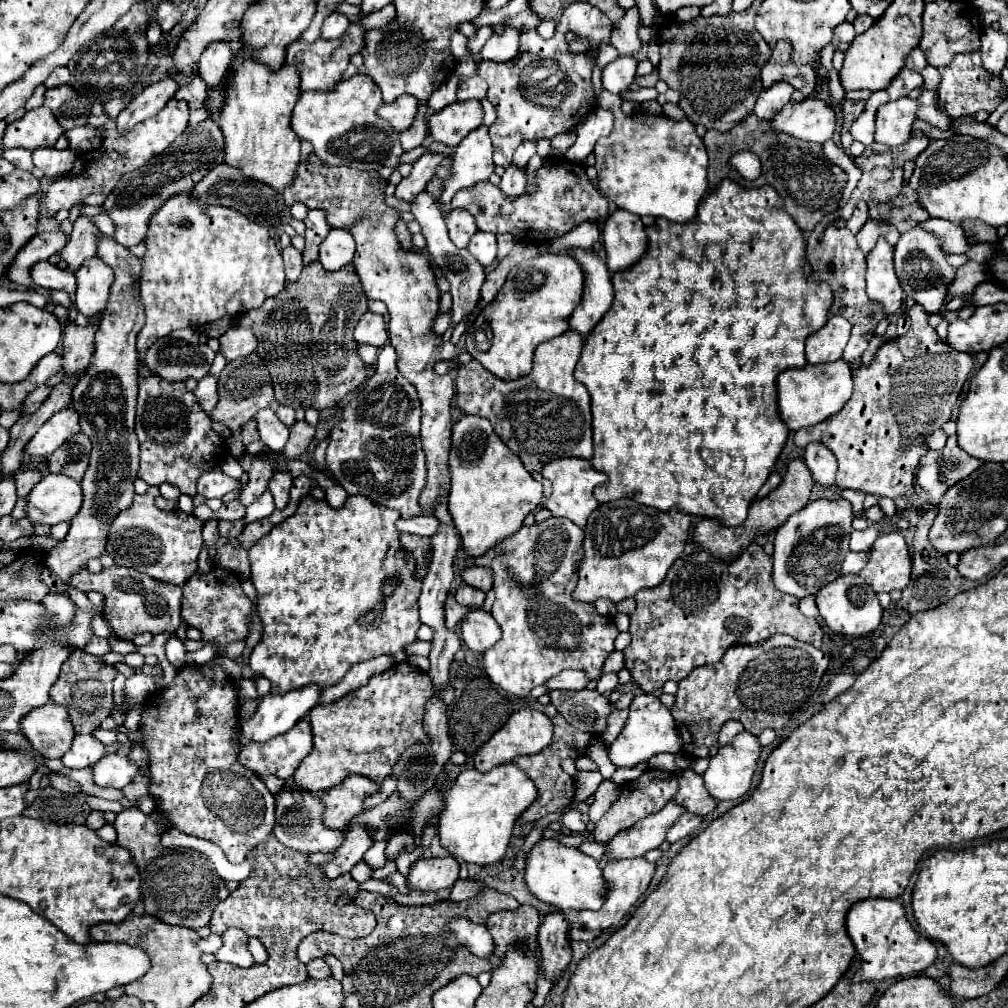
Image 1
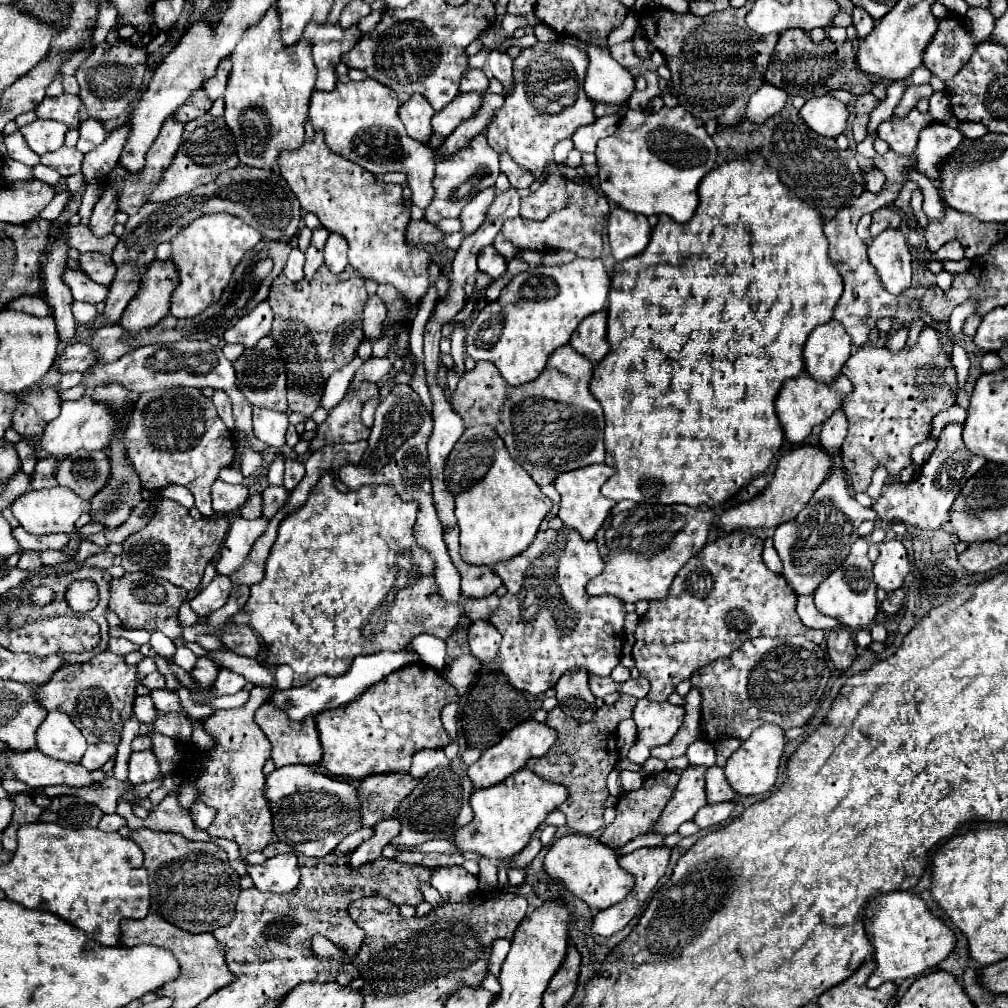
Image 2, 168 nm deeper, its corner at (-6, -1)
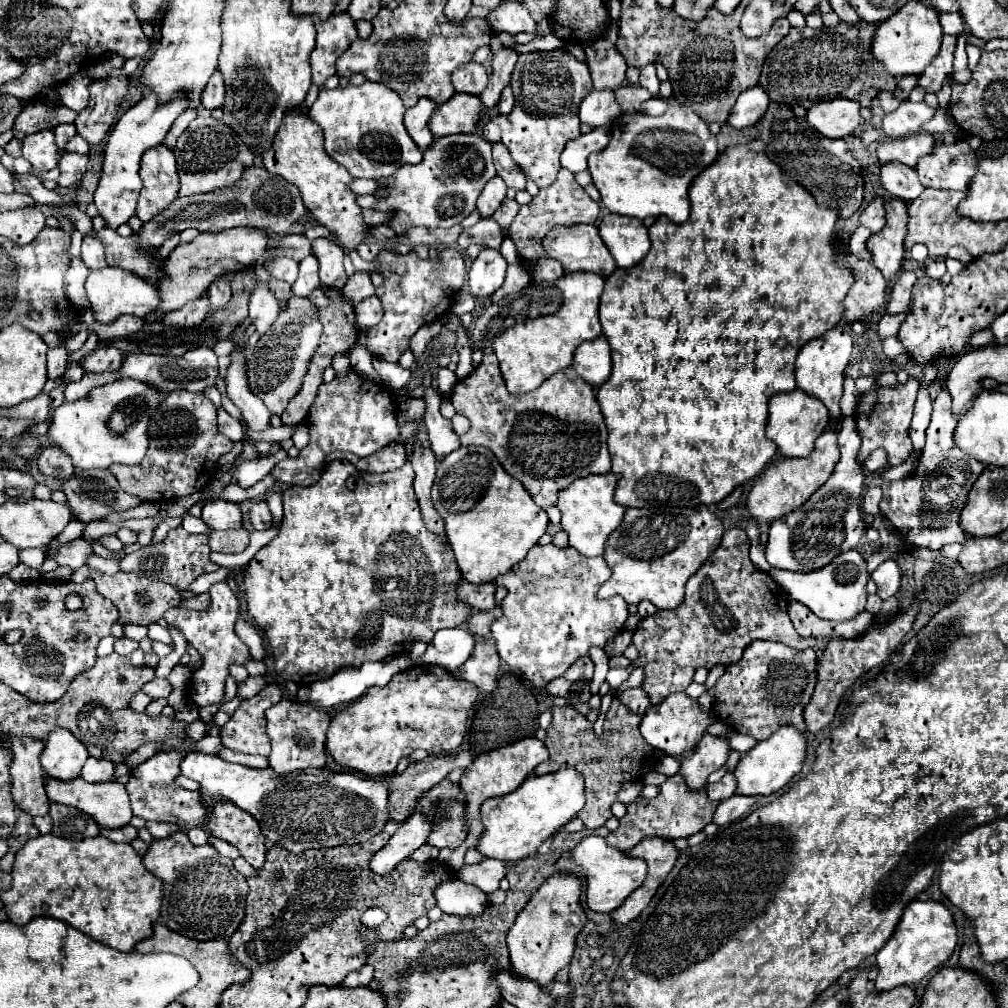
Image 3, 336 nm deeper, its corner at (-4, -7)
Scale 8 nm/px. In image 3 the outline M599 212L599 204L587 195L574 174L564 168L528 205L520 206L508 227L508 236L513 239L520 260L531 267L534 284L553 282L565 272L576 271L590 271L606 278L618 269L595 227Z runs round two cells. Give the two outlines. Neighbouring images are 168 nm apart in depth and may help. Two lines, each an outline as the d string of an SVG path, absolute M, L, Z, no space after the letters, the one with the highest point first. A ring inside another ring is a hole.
M561 168L556 179L544 189L540 189L536 197L528 205L520 206L517 215L508 227L508 236L513 239L521 261L533 271L534 284L553 282L565 275L565 270L558 261L546 253L542 241L553 228L580 224L594 224L599 216L600 206L581 187L573 173Z
M595 224L553 228L543 239L542 247L549 256L561 264L565 272L590 271L590 273L598 273L601 277L606 278L618 269L613 256L601 240Z

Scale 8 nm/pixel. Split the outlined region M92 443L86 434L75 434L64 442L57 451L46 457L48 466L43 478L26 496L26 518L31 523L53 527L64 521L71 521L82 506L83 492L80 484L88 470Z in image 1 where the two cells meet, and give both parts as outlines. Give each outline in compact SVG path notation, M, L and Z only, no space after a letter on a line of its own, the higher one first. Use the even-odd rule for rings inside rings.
M75 434L57 448L57 451L46 457L46 472L63 474L80 483L88 470L91 452L91 439L86 434Z
M45 472L26 501L26 518L31 523L53 527L71 521L79 512L83 502L82 486L63 474Z

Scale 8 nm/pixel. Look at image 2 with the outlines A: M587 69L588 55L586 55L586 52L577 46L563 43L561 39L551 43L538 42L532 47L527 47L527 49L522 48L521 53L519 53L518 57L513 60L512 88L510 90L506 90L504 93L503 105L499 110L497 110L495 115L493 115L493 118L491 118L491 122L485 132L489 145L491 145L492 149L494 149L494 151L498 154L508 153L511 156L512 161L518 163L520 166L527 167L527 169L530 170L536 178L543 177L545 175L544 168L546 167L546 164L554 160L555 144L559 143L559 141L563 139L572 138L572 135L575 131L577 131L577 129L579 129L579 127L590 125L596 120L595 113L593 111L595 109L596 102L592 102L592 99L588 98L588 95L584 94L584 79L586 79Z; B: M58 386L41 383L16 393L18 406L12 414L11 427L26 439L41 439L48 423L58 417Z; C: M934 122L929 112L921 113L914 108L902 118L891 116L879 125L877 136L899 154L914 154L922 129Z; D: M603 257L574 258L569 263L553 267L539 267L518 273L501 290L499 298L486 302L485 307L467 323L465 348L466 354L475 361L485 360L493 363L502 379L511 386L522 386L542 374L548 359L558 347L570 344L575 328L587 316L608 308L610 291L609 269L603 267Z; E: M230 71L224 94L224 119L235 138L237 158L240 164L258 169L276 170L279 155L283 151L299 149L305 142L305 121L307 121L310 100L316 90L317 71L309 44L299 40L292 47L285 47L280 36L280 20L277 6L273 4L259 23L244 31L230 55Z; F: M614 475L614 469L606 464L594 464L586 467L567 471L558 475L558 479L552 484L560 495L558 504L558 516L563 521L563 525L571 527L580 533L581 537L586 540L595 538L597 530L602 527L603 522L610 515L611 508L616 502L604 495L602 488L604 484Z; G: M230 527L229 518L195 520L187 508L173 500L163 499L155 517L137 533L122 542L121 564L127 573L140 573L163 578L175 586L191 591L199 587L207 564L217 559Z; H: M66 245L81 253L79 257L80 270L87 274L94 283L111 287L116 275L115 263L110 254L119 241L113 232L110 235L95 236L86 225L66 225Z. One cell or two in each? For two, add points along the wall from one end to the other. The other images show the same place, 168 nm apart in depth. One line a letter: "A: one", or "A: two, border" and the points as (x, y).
A: one
B: one
C: one
D: one
E: one
F: one
G: one
H: two, border (81, 254), (89, 251), (109, 254)

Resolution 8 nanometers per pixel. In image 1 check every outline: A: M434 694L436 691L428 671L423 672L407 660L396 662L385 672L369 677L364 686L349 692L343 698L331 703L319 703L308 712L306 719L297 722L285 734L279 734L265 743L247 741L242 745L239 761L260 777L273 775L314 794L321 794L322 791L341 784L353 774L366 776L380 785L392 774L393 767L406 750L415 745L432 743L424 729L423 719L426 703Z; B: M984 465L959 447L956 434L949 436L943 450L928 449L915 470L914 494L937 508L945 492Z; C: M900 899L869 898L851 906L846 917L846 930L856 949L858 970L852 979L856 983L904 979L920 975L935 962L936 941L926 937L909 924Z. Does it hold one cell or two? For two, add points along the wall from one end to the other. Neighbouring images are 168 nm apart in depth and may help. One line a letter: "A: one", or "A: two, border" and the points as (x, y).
A: two, border (307, 718), (311, 729), (312, 748), (294, 770), (291, 780)
B: one
C: one

